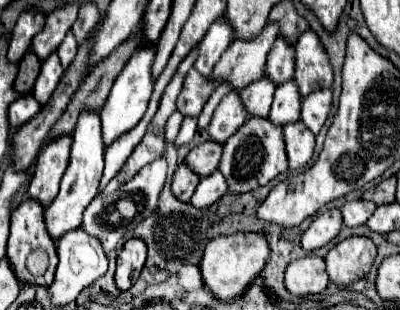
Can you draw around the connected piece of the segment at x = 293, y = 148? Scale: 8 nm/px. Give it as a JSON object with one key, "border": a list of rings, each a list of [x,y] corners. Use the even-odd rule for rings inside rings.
{"border":[[[302,121],[284,125],[284,141],[288,149],[290,169],[300,169],[312,159],[316,137],[306,125],[302,125]]]}

